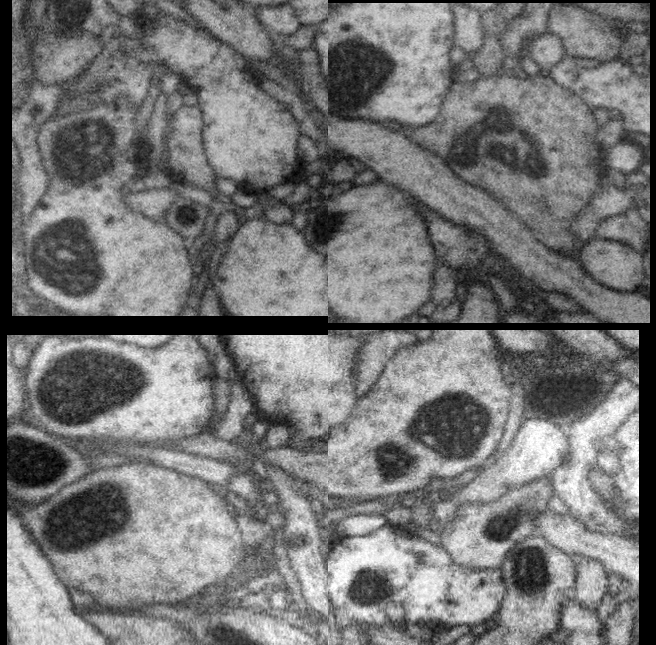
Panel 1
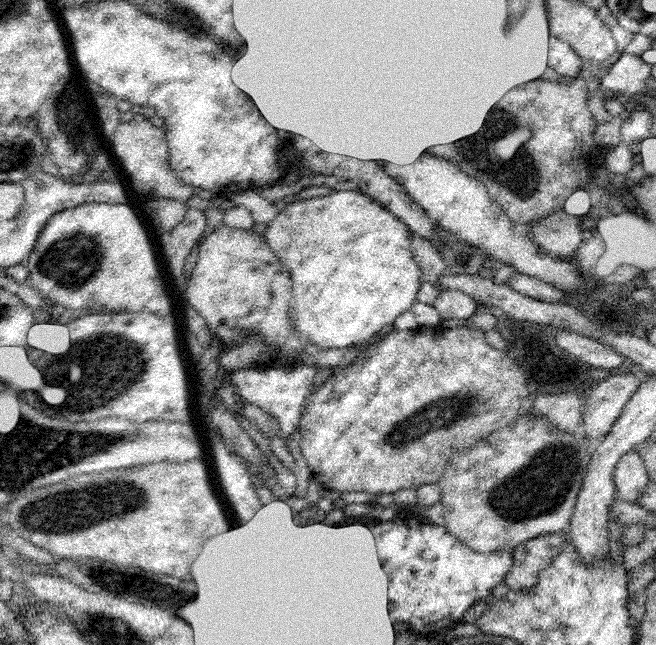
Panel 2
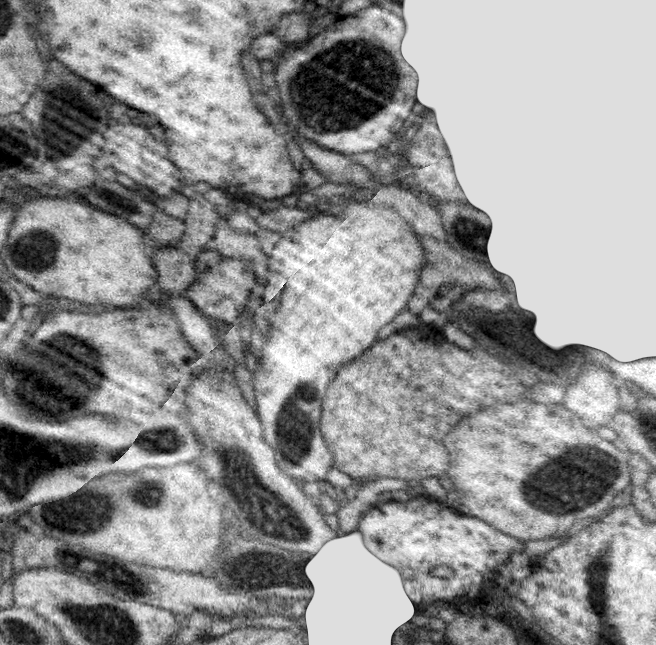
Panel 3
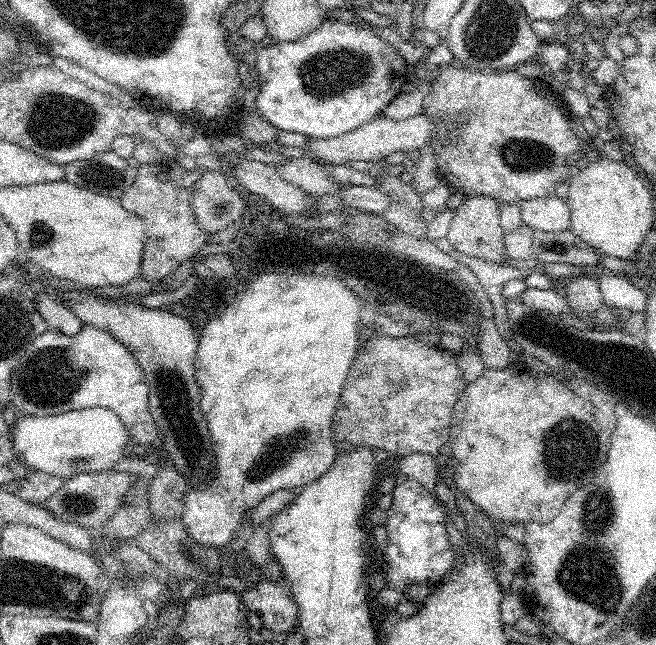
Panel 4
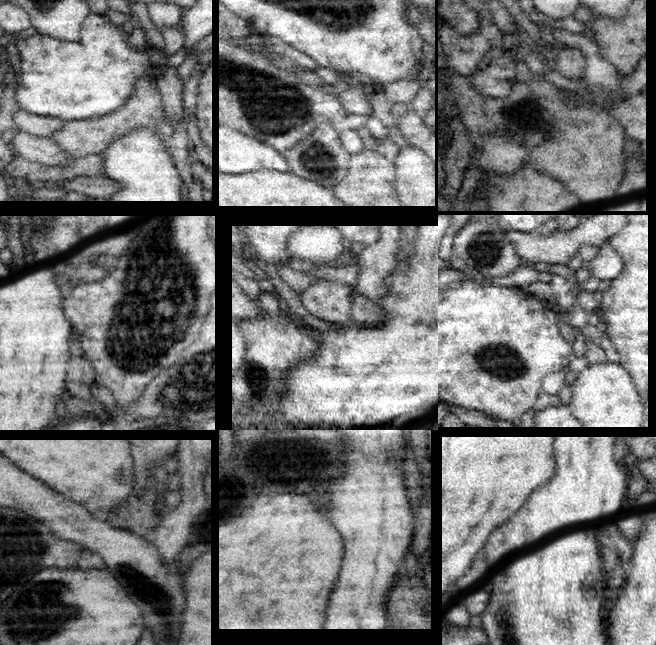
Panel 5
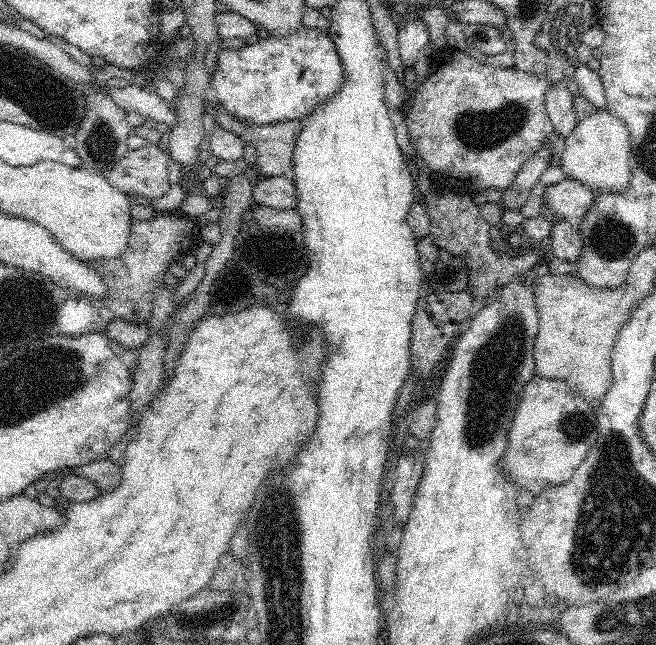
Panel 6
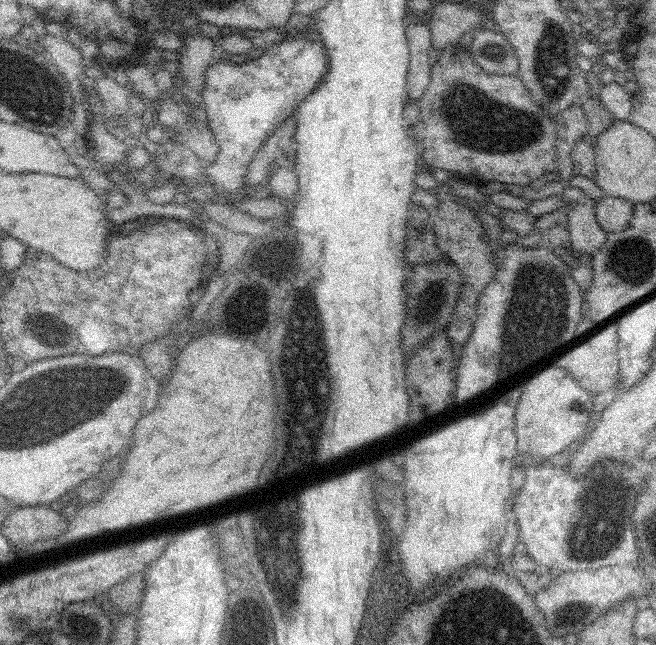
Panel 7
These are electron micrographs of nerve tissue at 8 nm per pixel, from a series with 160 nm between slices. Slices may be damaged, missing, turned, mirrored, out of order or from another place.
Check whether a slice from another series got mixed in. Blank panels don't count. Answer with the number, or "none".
none

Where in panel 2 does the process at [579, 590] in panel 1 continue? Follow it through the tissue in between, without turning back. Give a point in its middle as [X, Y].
[589, 527]

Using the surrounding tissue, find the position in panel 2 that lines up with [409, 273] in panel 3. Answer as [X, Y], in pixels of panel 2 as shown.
[389, 279]

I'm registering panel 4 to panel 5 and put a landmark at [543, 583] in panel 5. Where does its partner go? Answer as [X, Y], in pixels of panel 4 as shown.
[328, 593]

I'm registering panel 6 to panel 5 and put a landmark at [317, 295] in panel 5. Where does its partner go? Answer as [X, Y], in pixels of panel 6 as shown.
[74, 492]

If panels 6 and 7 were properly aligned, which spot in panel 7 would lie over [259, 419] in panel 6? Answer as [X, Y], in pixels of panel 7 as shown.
[265, 440]

